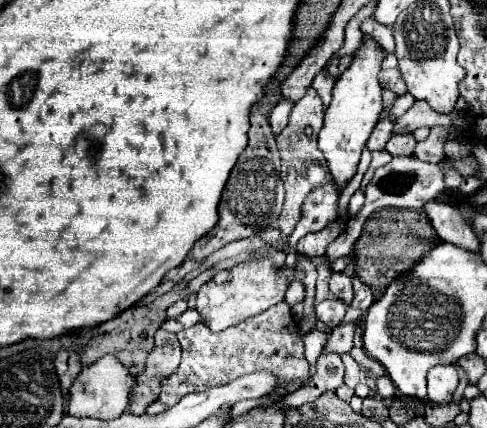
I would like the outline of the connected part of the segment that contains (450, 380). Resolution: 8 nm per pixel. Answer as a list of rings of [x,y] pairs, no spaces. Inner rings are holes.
[[[434,366],[428,372],[428,400],[438,404],[452,402],[458,386],[458,372],[454,366]]]

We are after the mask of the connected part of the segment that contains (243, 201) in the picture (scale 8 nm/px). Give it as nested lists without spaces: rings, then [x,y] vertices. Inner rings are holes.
[[[256,108],[250,110],[250,130],[248,130],[248,144],[244,152],[240,154],[236,166],[230,172],[230,178],[226,182],[220,206],[218,206],[218,224],[200,238],[190,256],[196,262],[202,262],[212,252],[222,248],[228,242],[254,236],[268,228],[270,222],[274,222],[280,216],[284,204],[284,184],[280,178],[280,154],[276,148],[276,140],[272,136],[268,118],[262,116]]]

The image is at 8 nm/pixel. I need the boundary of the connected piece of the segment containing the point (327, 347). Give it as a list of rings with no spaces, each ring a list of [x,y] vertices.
[[[350,322],[350,324],[344,324],[344,326],[338,326],[330,332],[330,336],[326,338],[326,344],[322,348],[322,354],[338,354],[338,356],[344,356],[352,350],[352,338],[354,338],[354,330],[356,330],[356,324]]]

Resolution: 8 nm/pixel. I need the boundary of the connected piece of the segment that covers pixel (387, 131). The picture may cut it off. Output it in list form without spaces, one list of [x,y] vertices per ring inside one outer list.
[[[384,118],[376,124],[376,128],[372,130],[370,138],[368,138],[368,148],[370,150],[386,150],[386,142],[390,140],[392,136],[392,120],[390,118]]]

